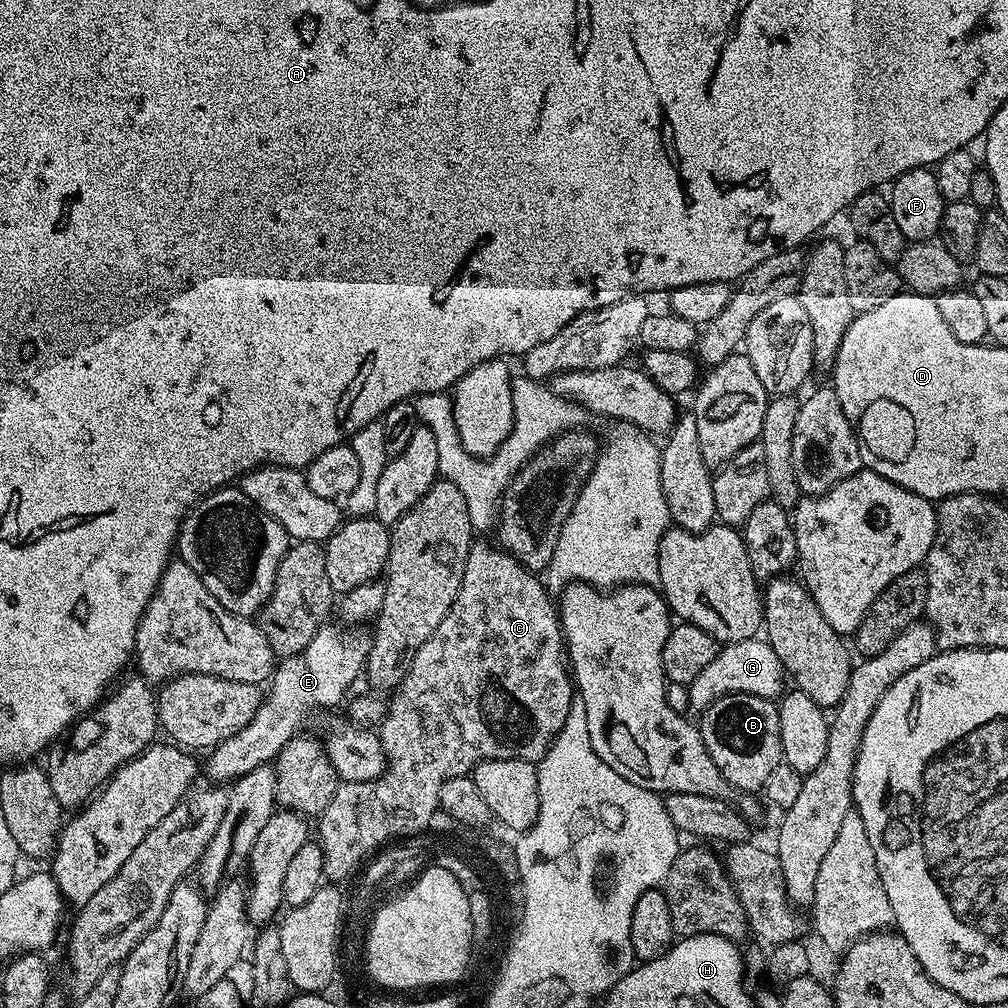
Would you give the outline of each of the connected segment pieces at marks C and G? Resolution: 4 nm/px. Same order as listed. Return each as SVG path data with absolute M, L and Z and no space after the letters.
M480 539L473 543L466 558L466 570L462 574L462 586L458 590L458 598L454 598L454 606L450 606L446 618L442 618L442 623L438 625L438 630L434 630L434 634L430 634L430 638L422 642L422 646L414 654L412 665L408 667L406 678L400 687L391 693L392 701L390 699L387 701L384 718L378 724L380 745L386 761L383 774L377 780L366 782L350 780L341 783L337 787L334 798L330 798L330 806L326 806L326 810L318 817L318 823L320 823L318 843L324 855L324 875L329 881L340 882L336 880L346 879L360 863L363 865L369 858L375 857L373 847L384 840L384 837L398 832L403 838L410 838L412 830L418 830L418 827L428 820L429 813L439 809L442 782L450 782L450 778L469 775L473 768L477 768L487 760L531 760L533 762L543 760L549 746L552 745L552 739L562 730L570 714L574 703L574 681L570 675L569 665L565 663L566 645L557 605L545 581L537 573L529 570L517 556L512 555L511 551L495 543L492 544L487 544Z
M753 638L726 644L717 651L714 662L705 666L702 674L698 674L698 678L694 678L694 682L688 685L690 706L693 713L703 714L711 704L718 702L718 698L723 696L750 694L772 700L785 691L784 680L786 684L784 667L778 662L778 654L774 654L767 639Z

